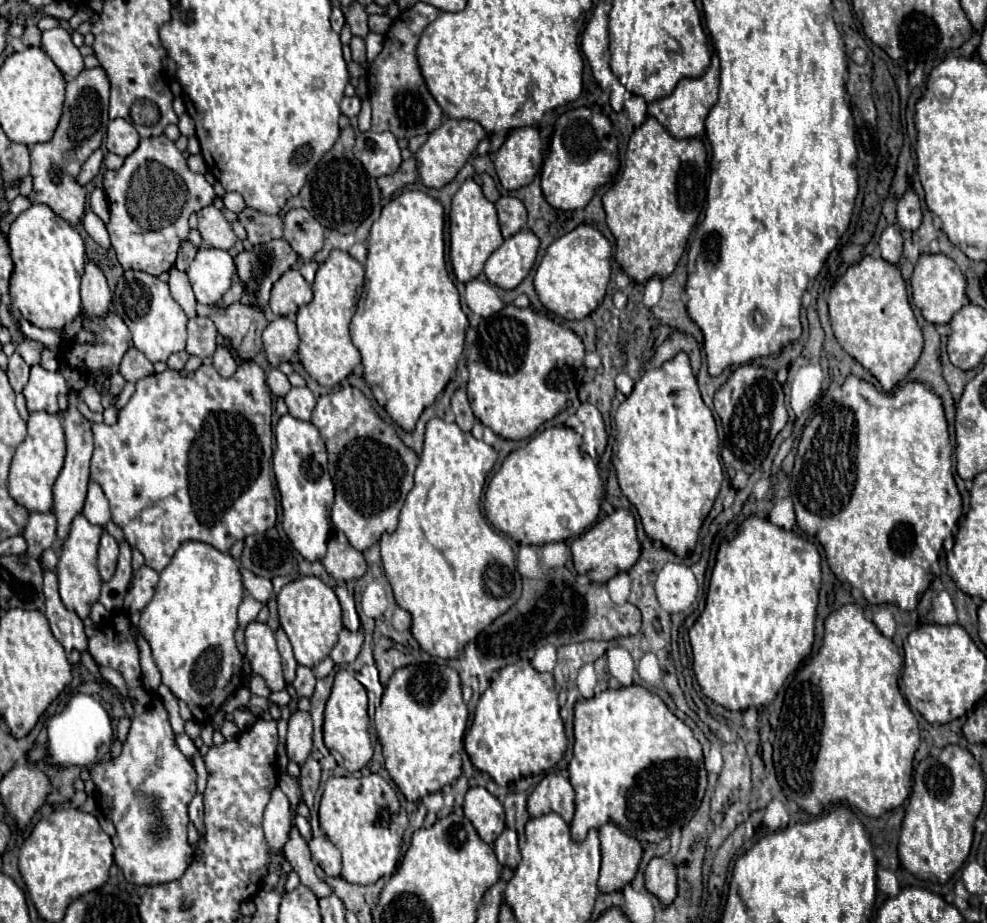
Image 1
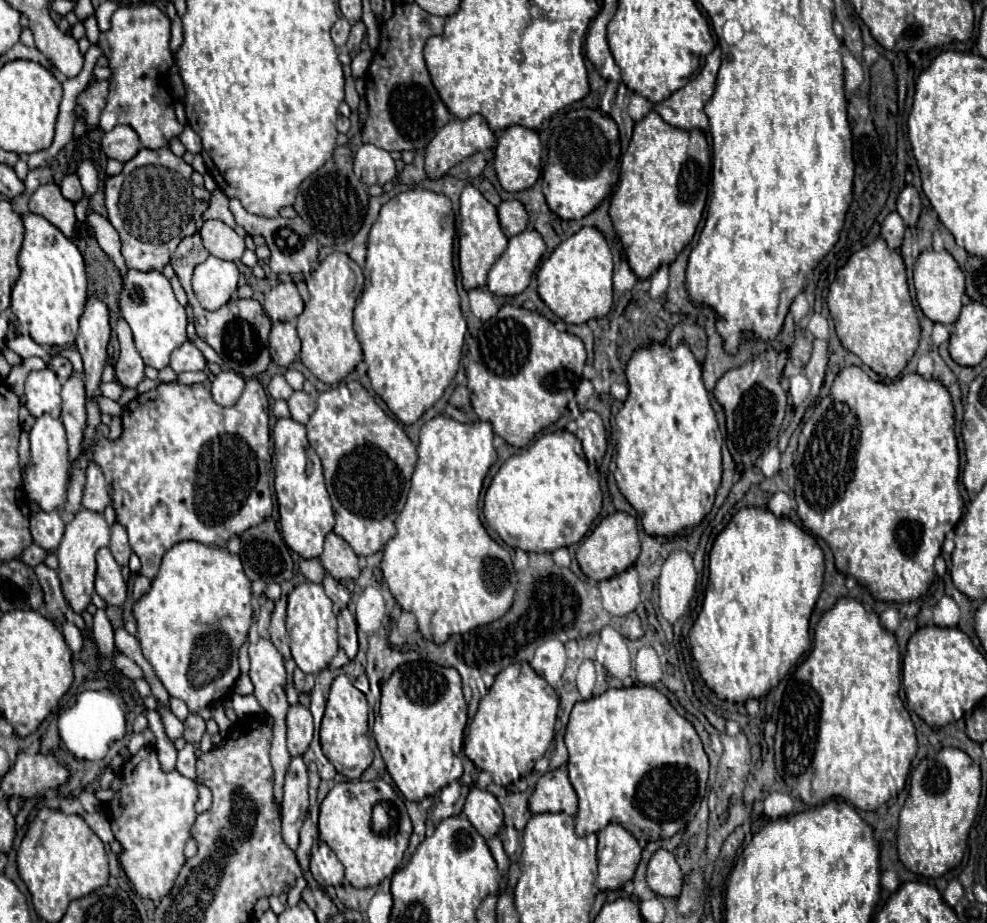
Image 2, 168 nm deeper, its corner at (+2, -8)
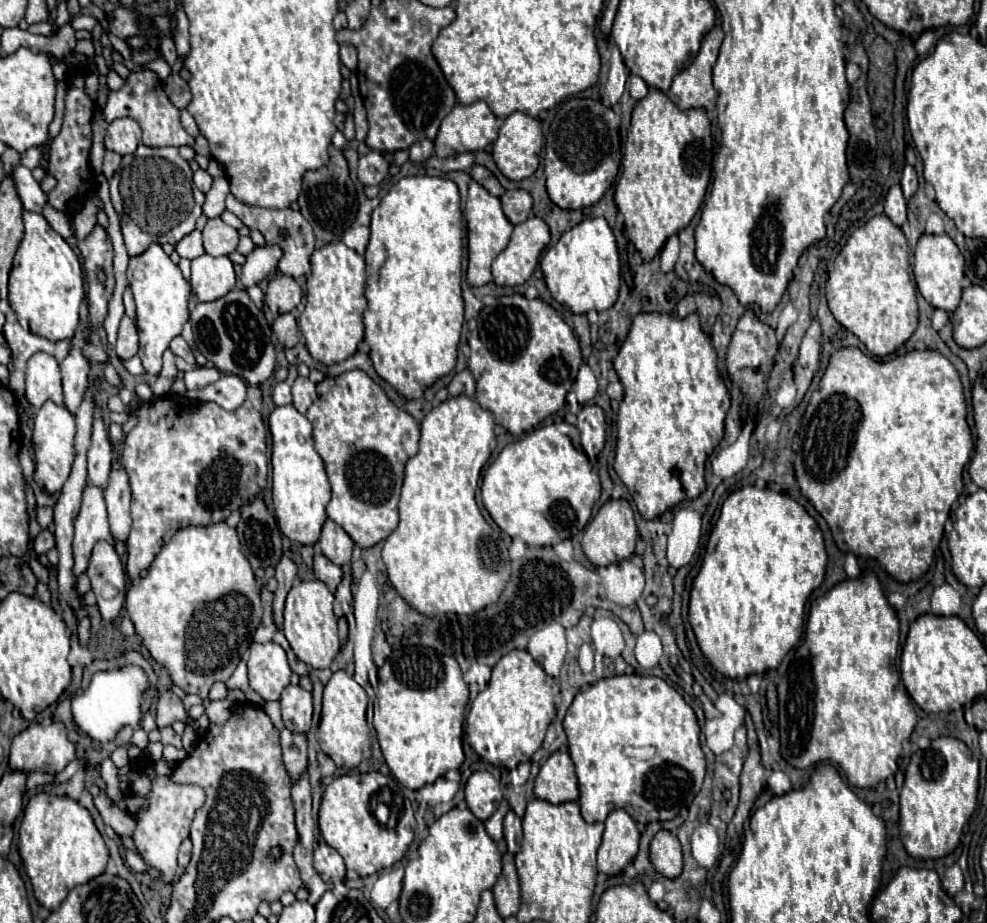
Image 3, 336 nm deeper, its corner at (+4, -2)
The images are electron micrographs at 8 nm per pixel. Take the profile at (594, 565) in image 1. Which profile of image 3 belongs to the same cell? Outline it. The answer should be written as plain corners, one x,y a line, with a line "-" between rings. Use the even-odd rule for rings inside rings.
609,500
599,508
595,518
587,524
587,528
583,532
581,548
593,566
609,566
613,562
631,558
635,552
637,538
639,538
639,534
637,534
631,504
627,500

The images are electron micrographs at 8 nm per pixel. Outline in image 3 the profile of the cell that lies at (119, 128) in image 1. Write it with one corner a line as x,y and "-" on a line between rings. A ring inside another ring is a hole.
117,118
107,126
105,148
113,150
121,156
133,154
141,142
141,128
131,118

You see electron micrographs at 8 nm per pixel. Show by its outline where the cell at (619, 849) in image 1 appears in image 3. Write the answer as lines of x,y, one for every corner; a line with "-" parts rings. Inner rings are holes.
613,810
605,820
603,842
597,852
597,870
617,876
639,850
639,830
625,810

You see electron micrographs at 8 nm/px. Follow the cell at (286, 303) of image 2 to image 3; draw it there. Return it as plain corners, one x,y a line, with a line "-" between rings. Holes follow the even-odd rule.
279,274
269,282
269,288
265,292
265,306
271,310
273,316
279,316
295,310
301,302
301,296
303,292
291,276

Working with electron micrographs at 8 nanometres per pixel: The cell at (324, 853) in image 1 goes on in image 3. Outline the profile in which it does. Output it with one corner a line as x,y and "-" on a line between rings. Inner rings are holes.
319,840
319,846
313,852
313,866
319,876
329,884
339,884
345,880
343,858
331,846
327,846
325,840

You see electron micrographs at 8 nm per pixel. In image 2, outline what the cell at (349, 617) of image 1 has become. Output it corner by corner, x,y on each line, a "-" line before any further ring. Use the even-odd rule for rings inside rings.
327,574
323,578
323,588
325,588
327,596
333,600
333,610
335,612
339,612
341,608
347,606
347,602
349,602
349,590
341,582
337,582
333,576

